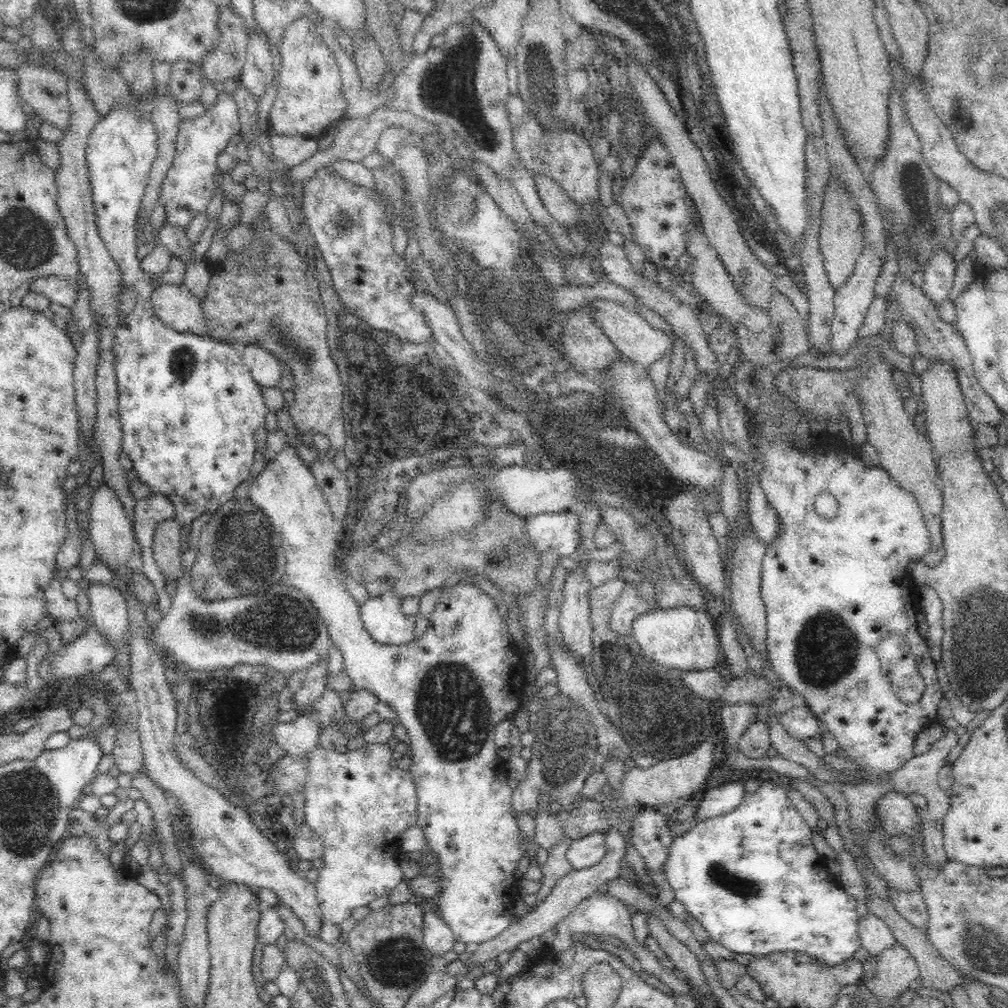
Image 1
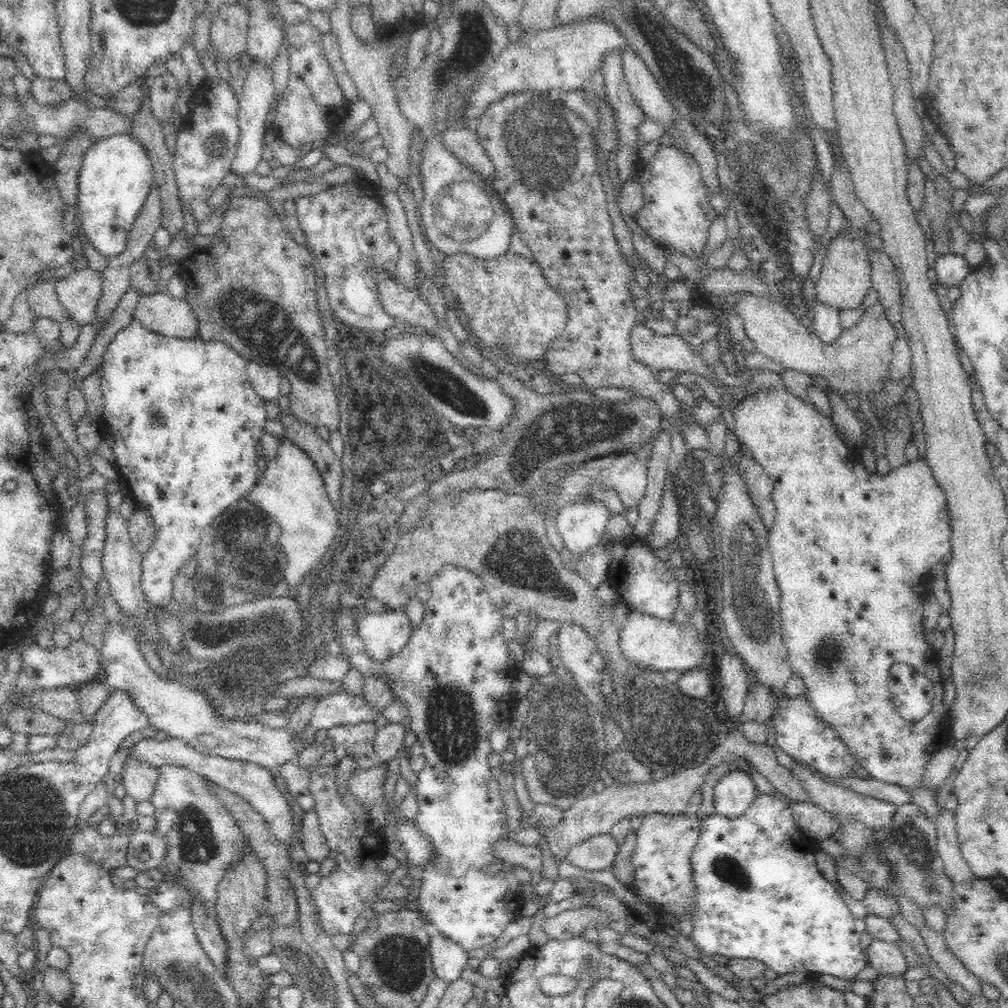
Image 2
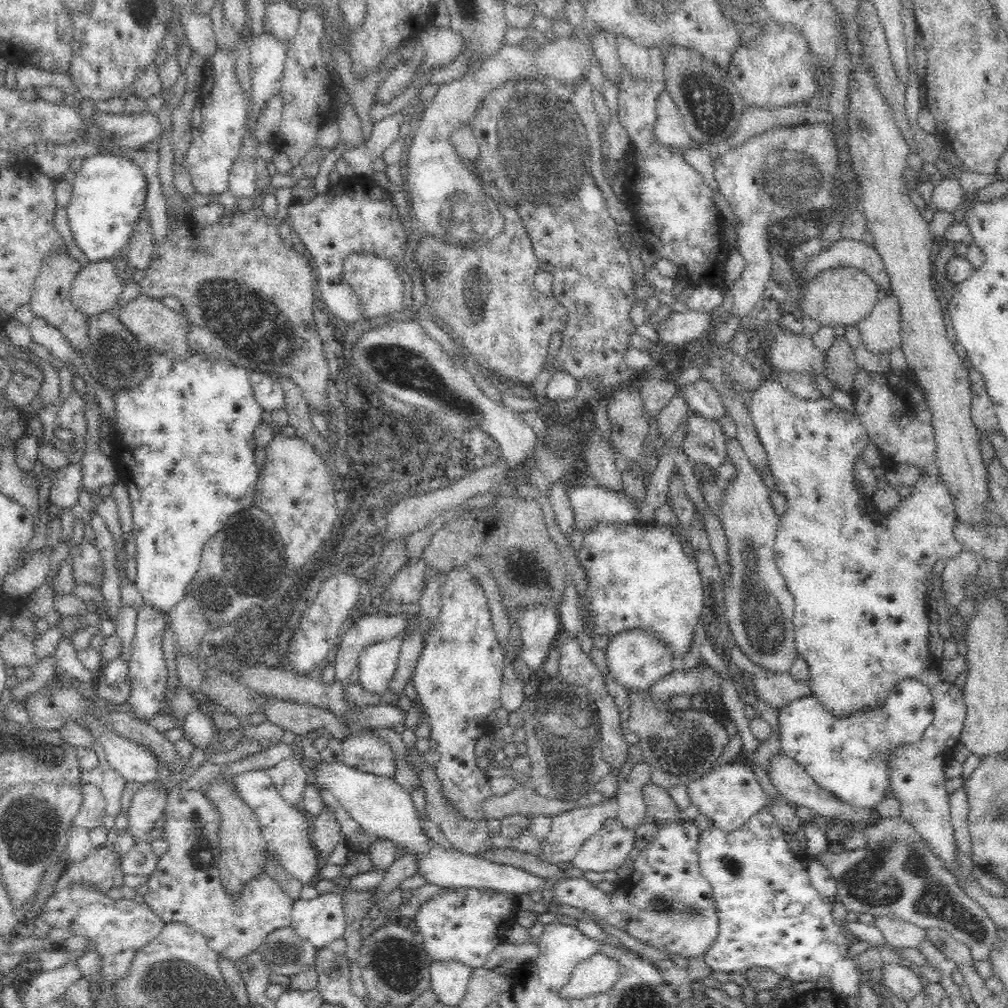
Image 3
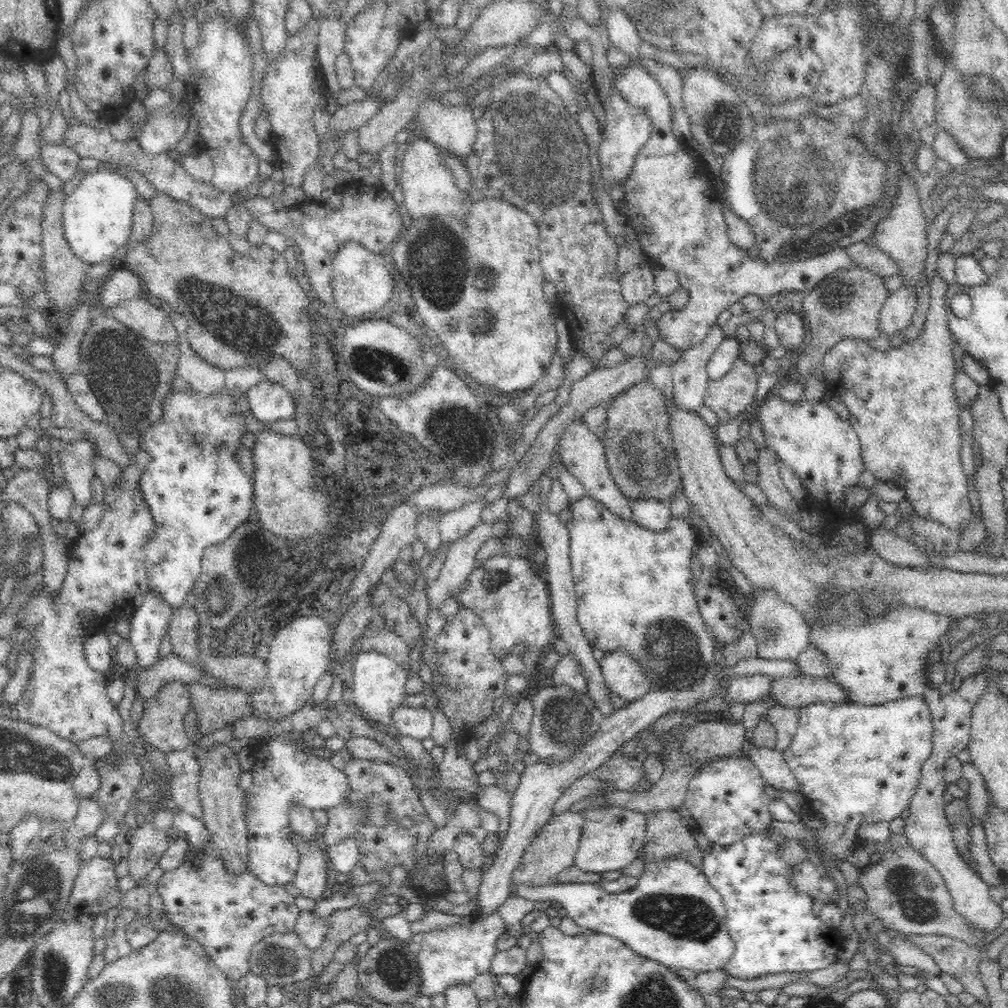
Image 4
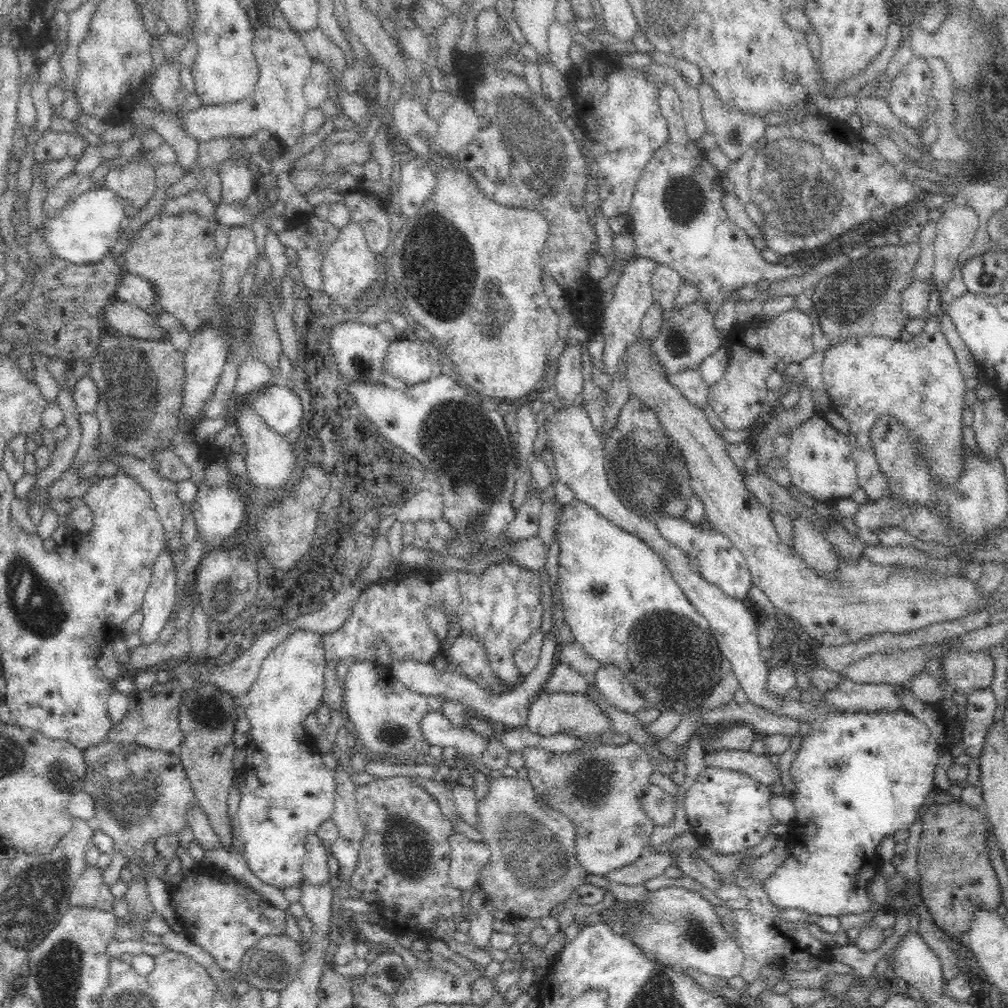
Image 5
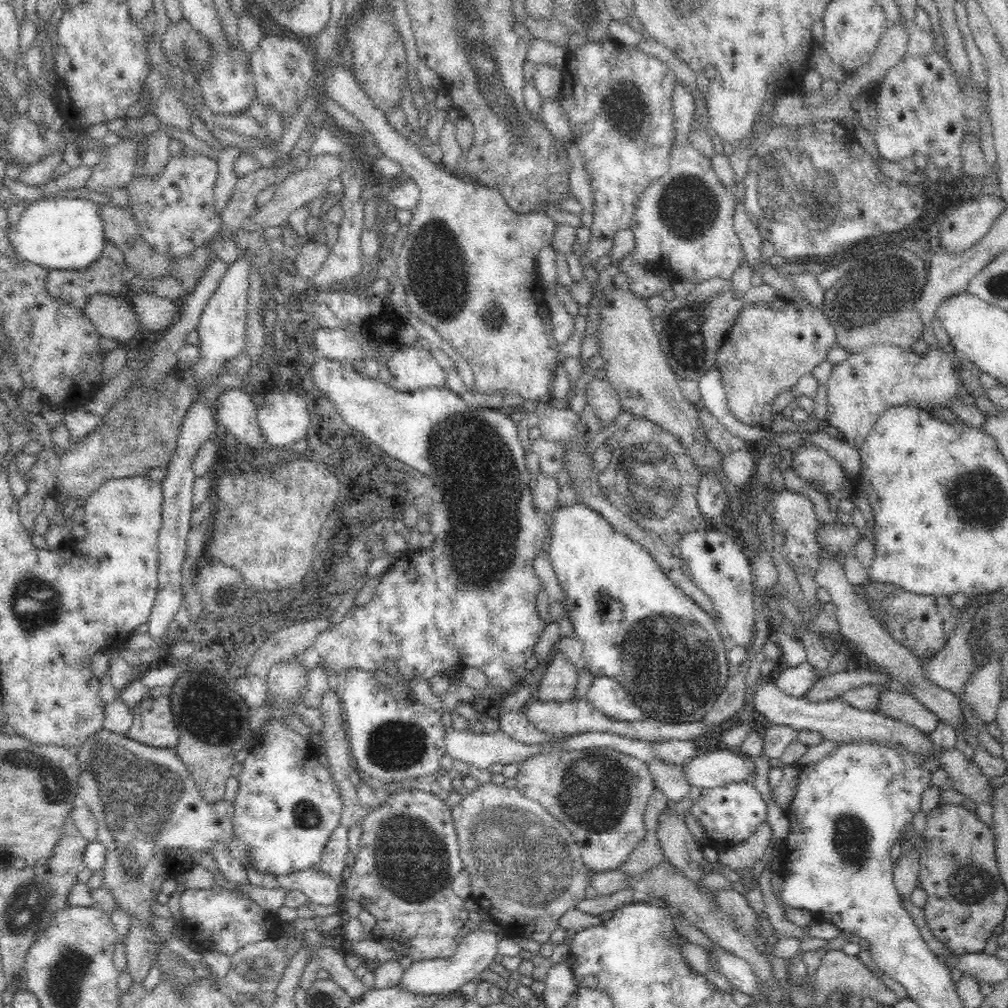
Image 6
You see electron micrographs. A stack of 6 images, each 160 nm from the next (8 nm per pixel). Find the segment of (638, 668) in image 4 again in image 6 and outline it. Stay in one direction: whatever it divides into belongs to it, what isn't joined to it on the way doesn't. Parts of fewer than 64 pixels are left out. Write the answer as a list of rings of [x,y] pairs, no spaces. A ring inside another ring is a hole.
[[[595,677],[586,699],[594,710],[600,711],[604,717],[613,721],[631,723],[645,719],[642,709],[612,677]]]

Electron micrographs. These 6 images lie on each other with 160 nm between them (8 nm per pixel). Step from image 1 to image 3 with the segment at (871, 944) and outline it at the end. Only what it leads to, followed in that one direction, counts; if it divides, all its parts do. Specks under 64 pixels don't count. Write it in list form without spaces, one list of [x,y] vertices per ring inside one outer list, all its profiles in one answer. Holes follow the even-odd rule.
[[[887,964],[883,970],[883,977],[883,982],[890,992],[908,1005],[922,992],[924,986],[920,983],[918,975],[904,965]]]

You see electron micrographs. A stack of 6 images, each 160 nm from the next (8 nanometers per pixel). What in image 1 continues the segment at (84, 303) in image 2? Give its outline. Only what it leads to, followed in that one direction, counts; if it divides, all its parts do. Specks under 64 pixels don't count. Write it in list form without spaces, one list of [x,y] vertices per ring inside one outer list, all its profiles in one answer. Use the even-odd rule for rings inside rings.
[[[46,276],[32,280],[31,290],[49,298],[51,302],[71,309],[77,301],[79,285],[74,280],[57,276]]]

